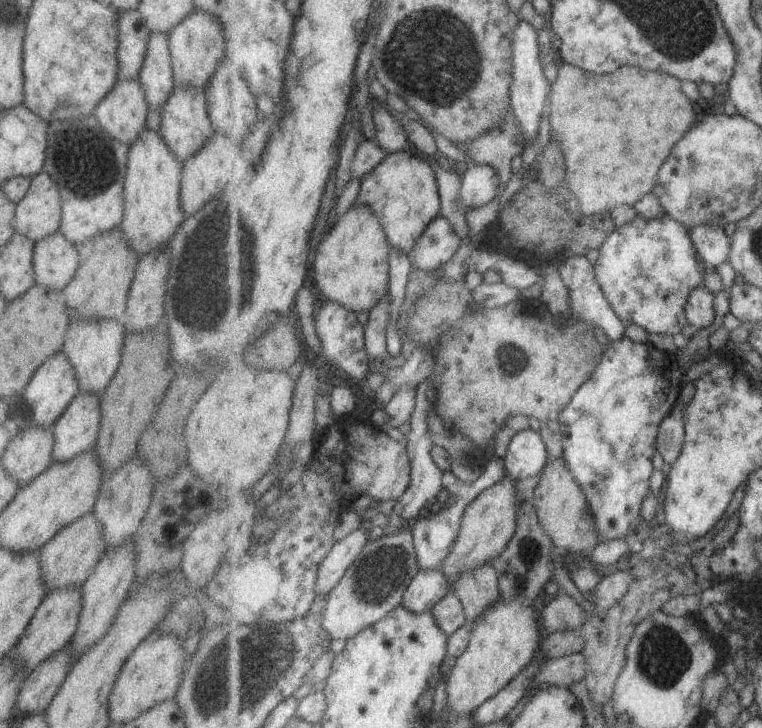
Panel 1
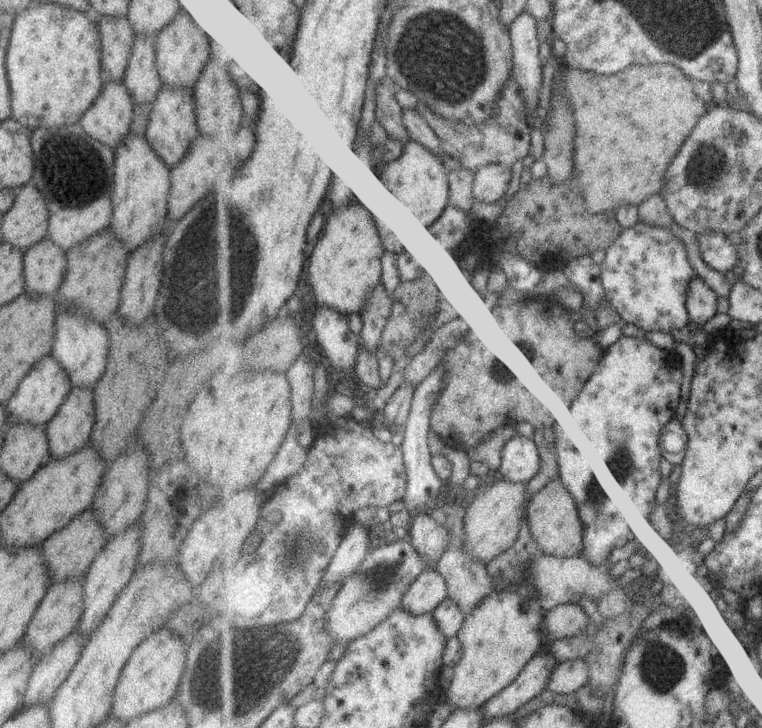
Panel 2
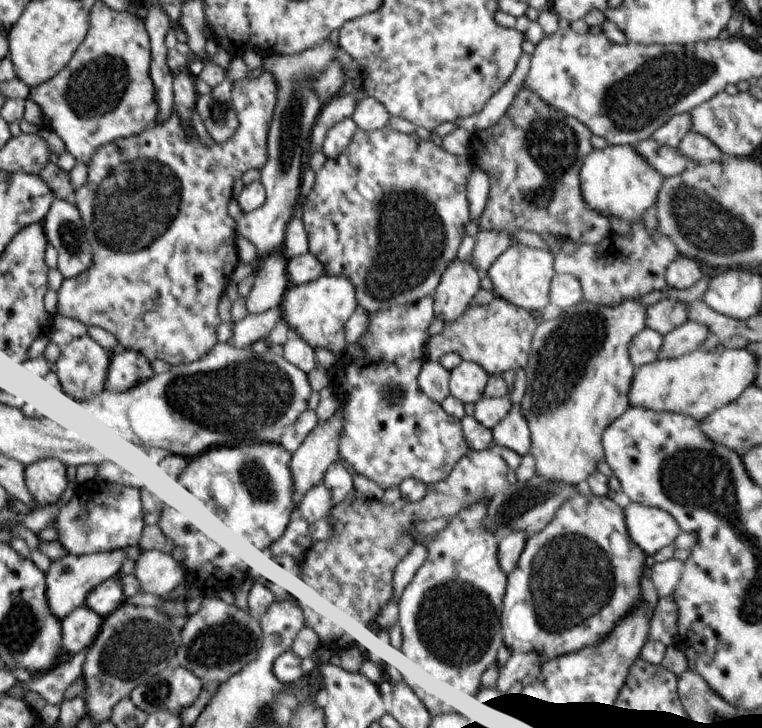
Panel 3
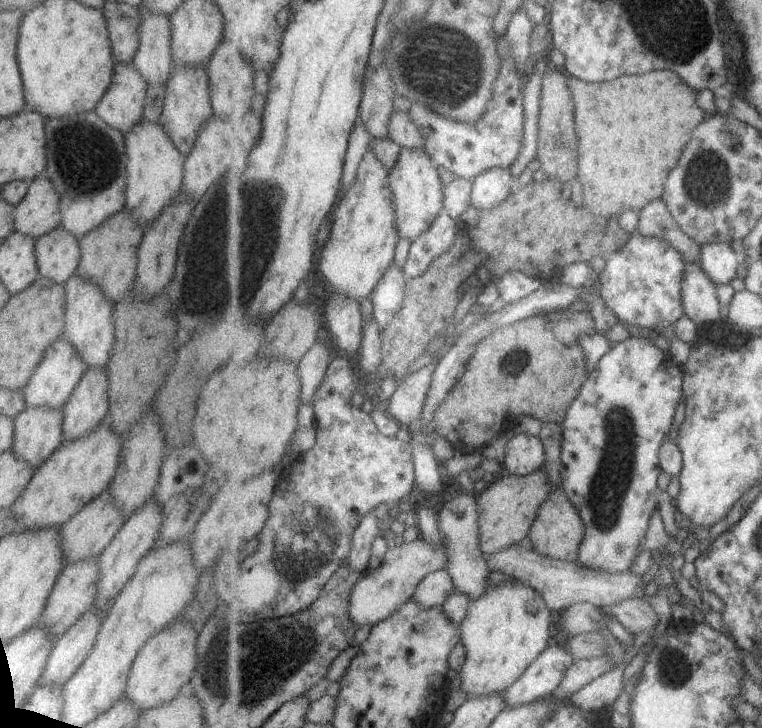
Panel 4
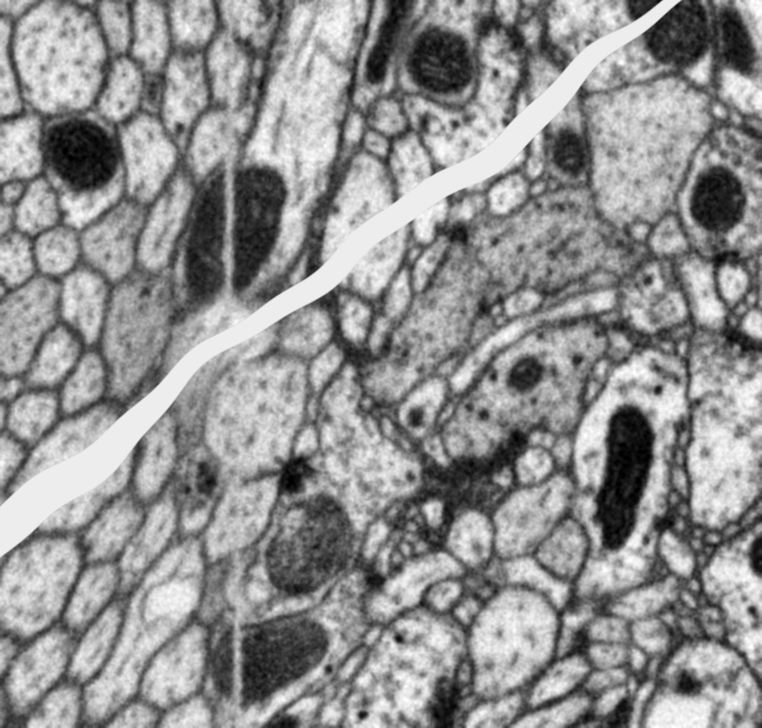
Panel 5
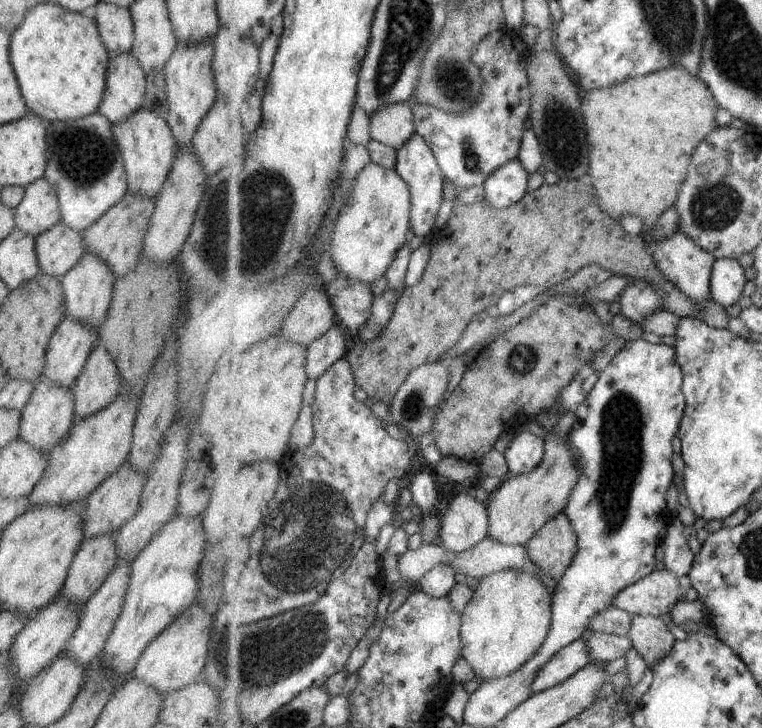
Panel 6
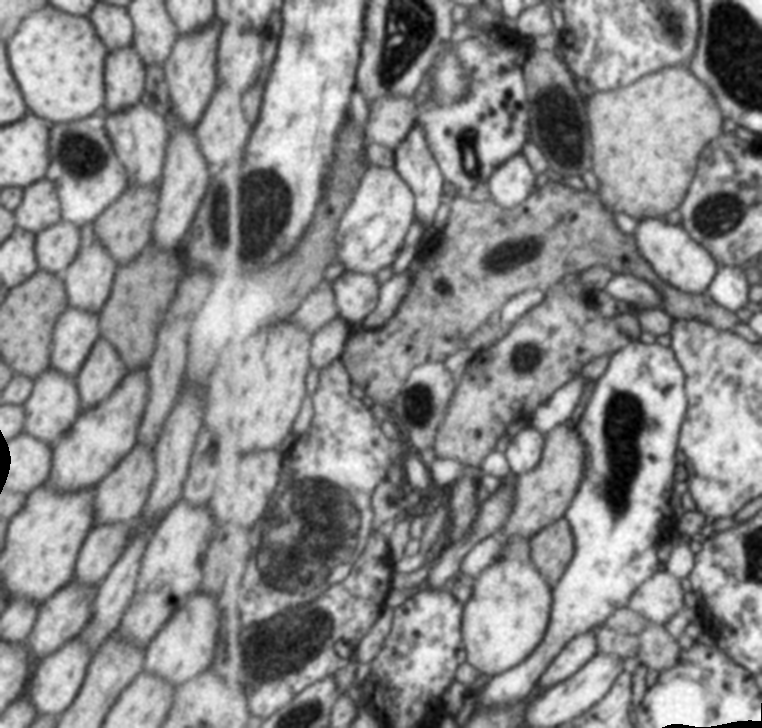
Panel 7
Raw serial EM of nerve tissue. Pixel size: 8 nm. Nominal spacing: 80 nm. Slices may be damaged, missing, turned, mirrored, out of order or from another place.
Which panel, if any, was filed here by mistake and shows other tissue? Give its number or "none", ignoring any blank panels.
3

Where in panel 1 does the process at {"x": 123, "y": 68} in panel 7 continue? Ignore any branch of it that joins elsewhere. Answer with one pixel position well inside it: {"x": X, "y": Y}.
{"x": 123, "y": 113}

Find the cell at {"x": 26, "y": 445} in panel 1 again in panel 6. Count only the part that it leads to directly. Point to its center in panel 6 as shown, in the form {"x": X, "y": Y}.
{"x": 45, "y": 419}

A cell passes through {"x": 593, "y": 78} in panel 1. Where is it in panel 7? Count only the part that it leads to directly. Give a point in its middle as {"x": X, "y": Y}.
{"x": 649, "y": 138}

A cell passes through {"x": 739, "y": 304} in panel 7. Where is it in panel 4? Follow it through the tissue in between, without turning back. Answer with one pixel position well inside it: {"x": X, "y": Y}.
{"x": 720, "y": 263}

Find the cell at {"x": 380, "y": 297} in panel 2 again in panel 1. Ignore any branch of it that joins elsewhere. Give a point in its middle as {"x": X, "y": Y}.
{"x": 377, "y": 323}

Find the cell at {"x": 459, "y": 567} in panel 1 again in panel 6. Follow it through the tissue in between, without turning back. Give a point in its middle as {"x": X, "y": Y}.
{"x": 517, "y": 510}

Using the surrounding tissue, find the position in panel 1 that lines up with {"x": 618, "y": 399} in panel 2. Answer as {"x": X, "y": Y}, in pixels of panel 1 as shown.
{"x": 614, "y": 402}

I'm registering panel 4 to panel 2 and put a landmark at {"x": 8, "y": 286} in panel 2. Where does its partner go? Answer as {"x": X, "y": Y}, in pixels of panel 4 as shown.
{"x": 20, "y": 277}

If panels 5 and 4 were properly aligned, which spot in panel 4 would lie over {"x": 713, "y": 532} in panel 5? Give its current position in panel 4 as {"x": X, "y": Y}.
{"x": 707, "y": 524}

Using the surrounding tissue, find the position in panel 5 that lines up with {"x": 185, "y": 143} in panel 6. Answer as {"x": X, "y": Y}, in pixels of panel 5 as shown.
{"x": 182, "y": 139}

